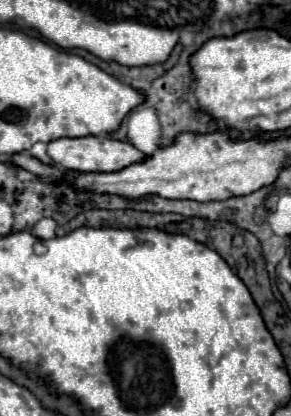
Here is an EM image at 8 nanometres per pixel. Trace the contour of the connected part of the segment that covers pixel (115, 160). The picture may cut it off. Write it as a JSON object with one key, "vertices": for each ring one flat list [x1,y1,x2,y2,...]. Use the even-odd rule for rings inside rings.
{"vertices":[[78,137,78,139,56,139,48,143,48,157,60,165,66,167,66,171,78,171,78,173,112,173,120,171,132,163,140,163,146,159,142,151,138,151,134,145,126,141,118,141,112,137]]}

